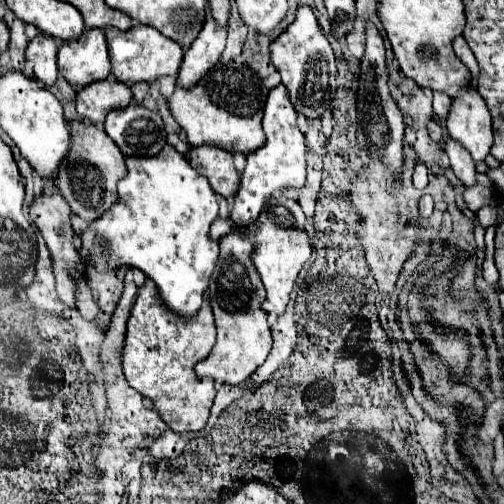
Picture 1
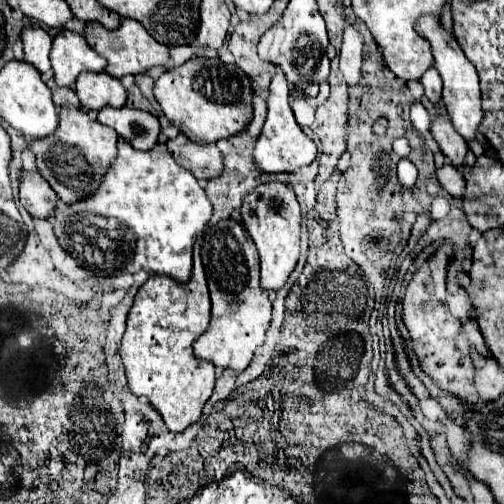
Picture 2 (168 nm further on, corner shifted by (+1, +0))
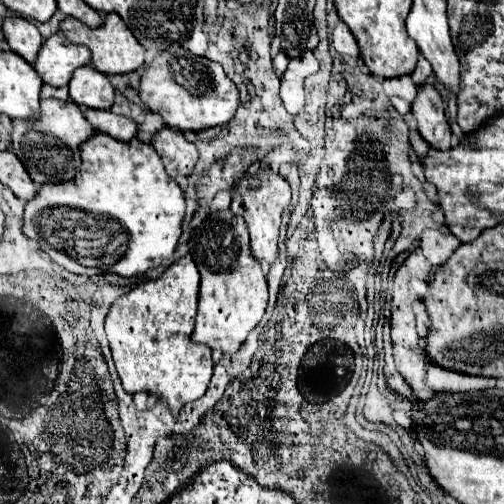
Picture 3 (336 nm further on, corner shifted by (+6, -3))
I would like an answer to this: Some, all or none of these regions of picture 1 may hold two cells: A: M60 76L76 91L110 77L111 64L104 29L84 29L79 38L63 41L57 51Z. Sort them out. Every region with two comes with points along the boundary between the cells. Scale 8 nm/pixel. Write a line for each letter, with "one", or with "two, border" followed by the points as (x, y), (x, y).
A: one

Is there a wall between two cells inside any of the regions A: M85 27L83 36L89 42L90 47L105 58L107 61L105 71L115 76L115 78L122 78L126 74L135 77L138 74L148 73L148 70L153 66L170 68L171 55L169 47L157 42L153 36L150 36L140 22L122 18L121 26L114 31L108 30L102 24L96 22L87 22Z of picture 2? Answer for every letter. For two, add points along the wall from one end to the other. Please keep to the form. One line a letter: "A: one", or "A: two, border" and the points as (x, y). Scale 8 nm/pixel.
A: one

